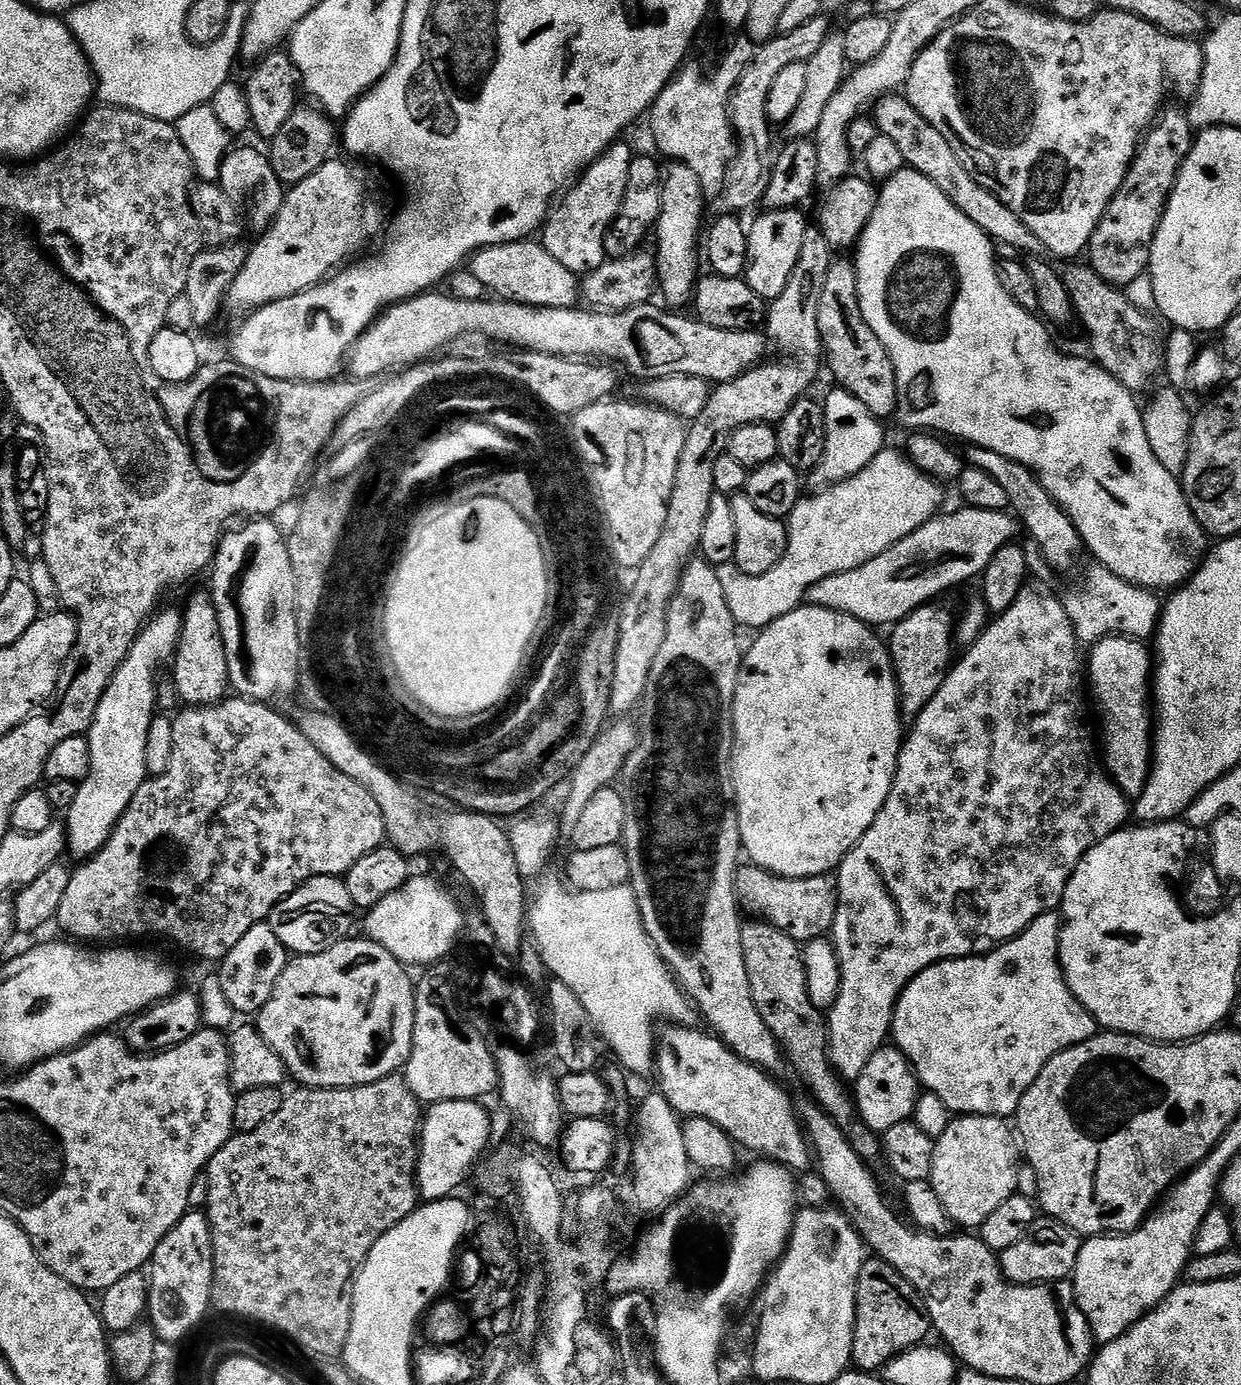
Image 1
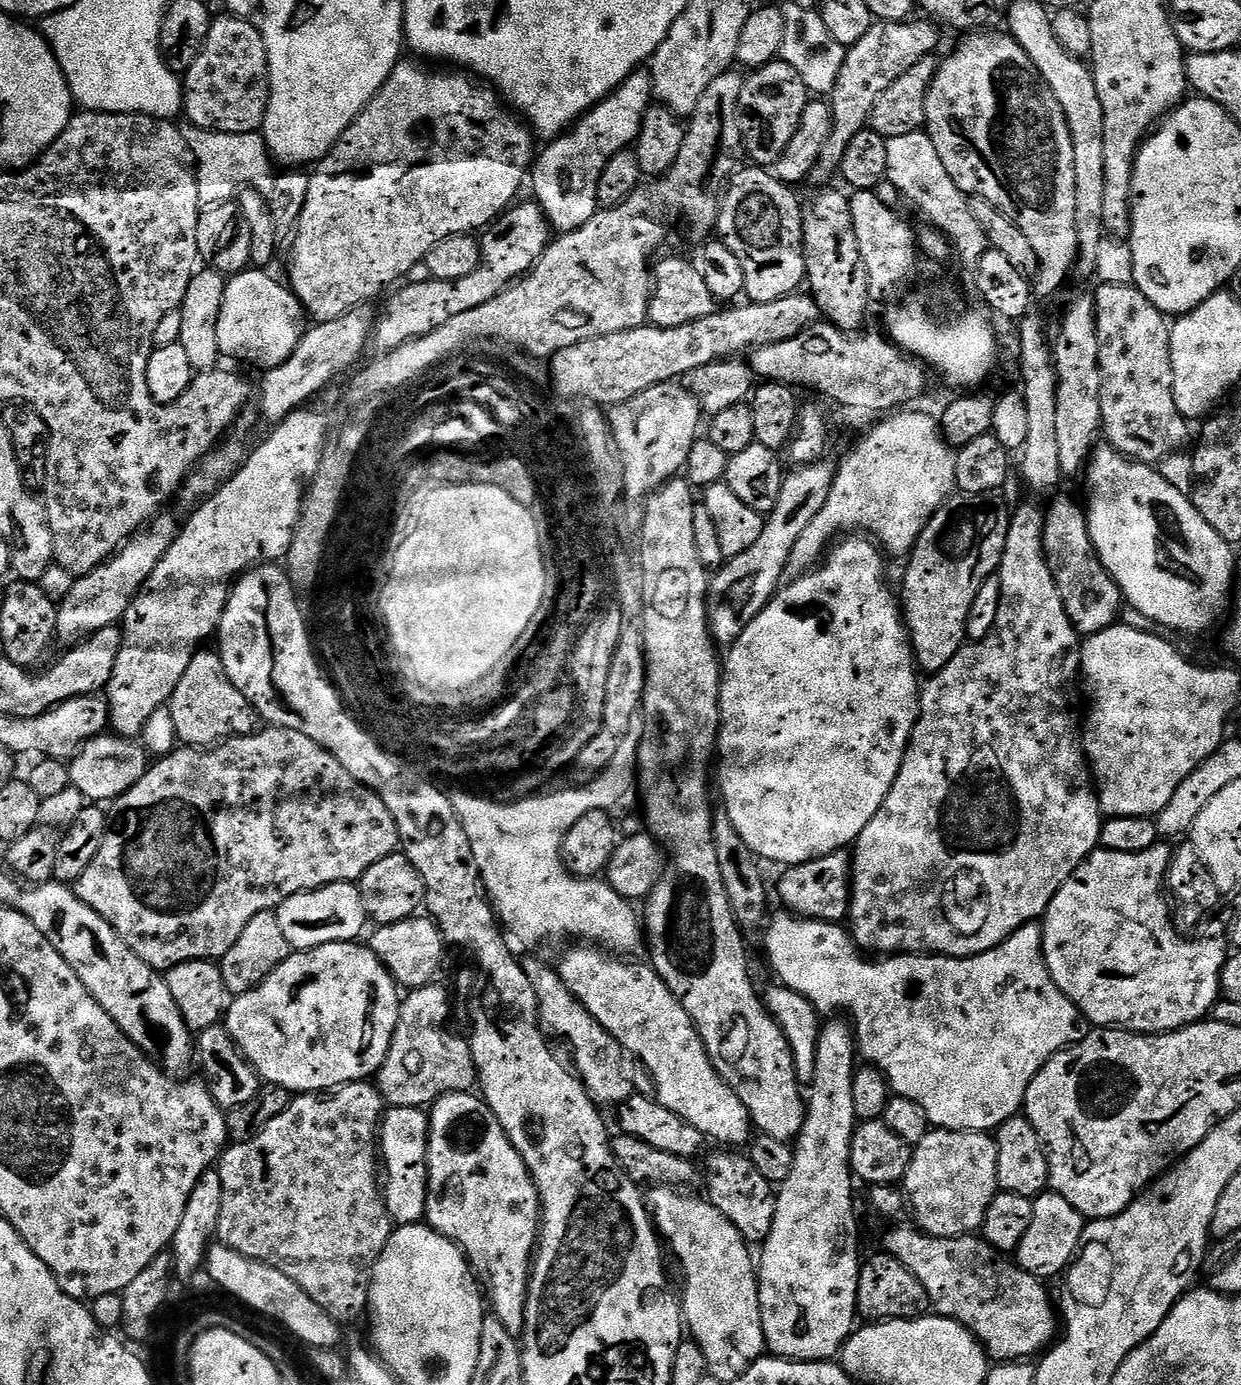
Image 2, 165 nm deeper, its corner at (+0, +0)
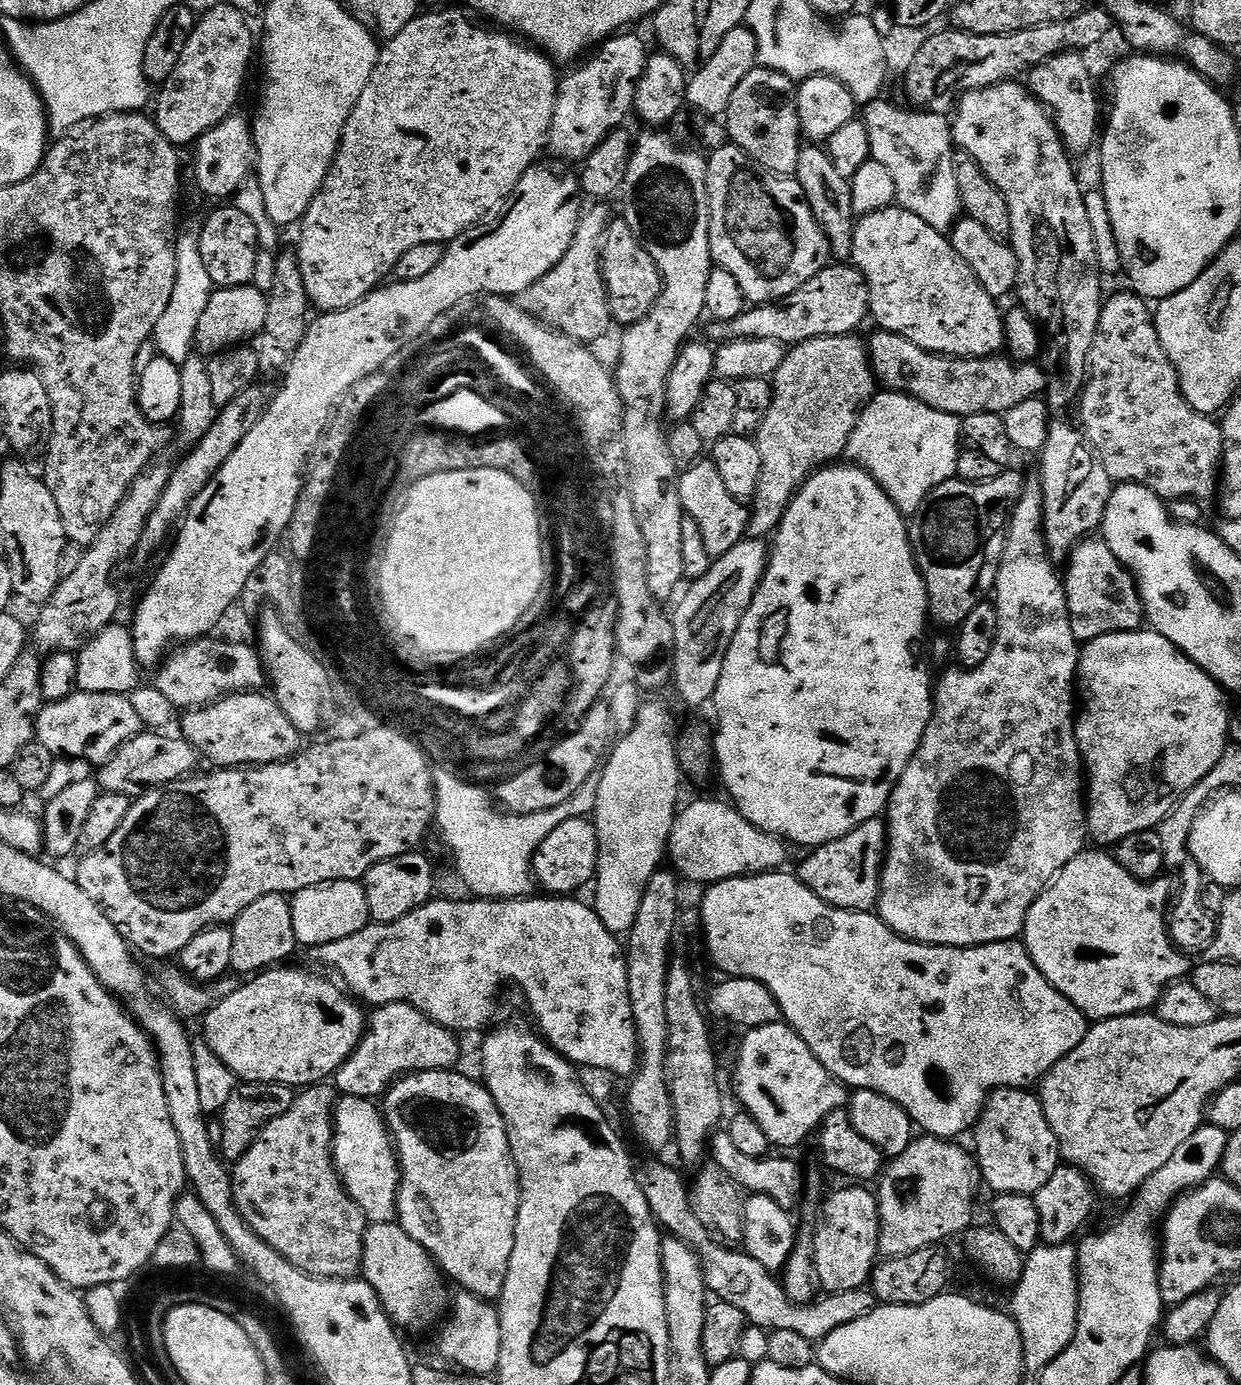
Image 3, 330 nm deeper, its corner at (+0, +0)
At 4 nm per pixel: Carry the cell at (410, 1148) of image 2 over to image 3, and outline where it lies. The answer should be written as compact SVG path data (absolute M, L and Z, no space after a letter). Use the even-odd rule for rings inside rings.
M341 1095L336 1101L336 1110L332 1117L332 1160L336 1163L336 1172L344 1183L344 1188L358 1202L362 1214L369 1225L395 1224L398 1217L396 1203L400 1189L400 1157L396 1154L396 1145L392 1142L392 1135L384 1123L384 1117L379 1107L366 1098Z

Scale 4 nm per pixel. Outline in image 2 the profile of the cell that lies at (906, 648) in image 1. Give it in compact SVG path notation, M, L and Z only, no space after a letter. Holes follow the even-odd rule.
M957 491L955 494L945 500L944 505L930 518L930 522L926 522L926 526L922 530L922 534L918 538L918 542L912 547L910 555L907 557L908 569L904 572L904 589L899 589L898 596L902 601L902 615L904 617L904 626L908 630L908 638L912 641L912 654L916 657L916 666L921 673L931 674L940 672L946 666L946 662L950 662L950 658L954 658L954 654L958 654L958 650L963 648L968 635L966 634L966 618L970 615L970 605L974 602L974 597L978 595L978 590L982 590L982 582L986 582L986 578L997 575L1000 563L1002 562L1002 554L1006 550L1006 538L1010 530L1010 508L1004 505L1003 495L989 494L966 494Z

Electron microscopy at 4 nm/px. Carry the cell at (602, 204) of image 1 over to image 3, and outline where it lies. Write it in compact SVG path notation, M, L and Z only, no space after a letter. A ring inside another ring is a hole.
M628 30L605 40L583 63L576 66L581 68L573 67L573 72L565 80L563 77L559 81L554 122L548 135L548 148L558 159L587 160L589 154L606 138L606 134L621 127L624 119L633 115L638 82L646 70L650 55L650 48L644 45L643 38L634 33Z

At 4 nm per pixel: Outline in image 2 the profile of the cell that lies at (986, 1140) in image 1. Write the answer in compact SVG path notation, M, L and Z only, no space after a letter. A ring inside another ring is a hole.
M945 1128L929 1130L926 1138L915 1144L910 1166L902 1181L902 1191L910 1209L910 1216L916 1219L913 1220L915 1227L927 1235L942 1238L979 1233L984 1226L986 1210L996 1197L999 1187L998 1150L995 1139L986 1132L948 1132Z

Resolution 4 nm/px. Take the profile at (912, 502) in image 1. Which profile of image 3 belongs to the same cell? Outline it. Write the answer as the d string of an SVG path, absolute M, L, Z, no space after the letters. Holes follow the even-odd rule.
M880 390L862 410L858 426L854 426L854 434L850 434L846 456L857 468L865 468L876 479L878 486L886 490L886 494L896 503L901 514L910 518L932 493L933 488L942 486L956 476L960 449L960 421L961 417L934 410L918 398L909 396L907 392Z

